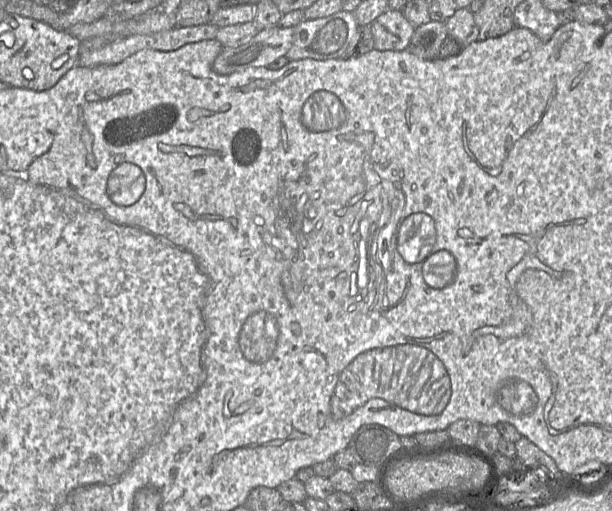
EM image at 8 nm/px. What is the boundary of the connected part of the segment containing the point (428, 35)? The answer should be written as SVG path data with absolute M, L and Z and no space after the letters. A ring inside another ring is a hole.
M431 20L415 28L406 50L425 60L437 59L438 51L447 37L446 23Z

